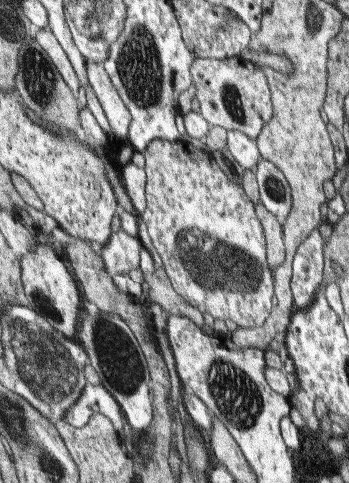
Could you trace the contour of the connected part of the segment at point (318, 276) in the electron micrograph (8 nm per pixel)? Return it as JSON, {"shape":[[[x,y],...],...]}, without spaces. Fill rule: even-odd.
{"shape":[[[317,226],[294,255],[290,288],[296,310],[307,309],[313,303],[315,291],[325,279],[324,265],[325,245]]]}

